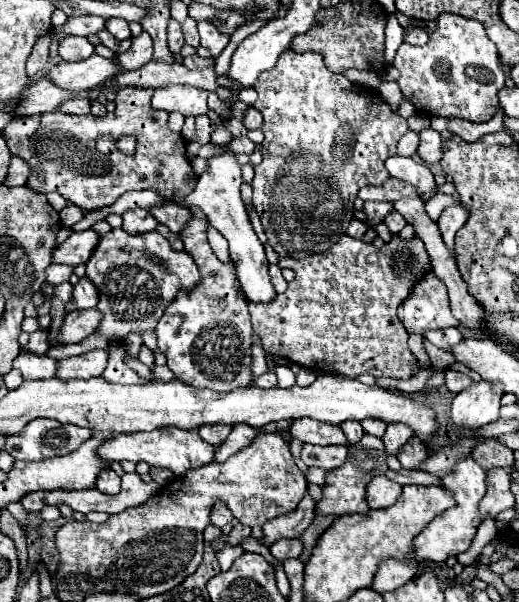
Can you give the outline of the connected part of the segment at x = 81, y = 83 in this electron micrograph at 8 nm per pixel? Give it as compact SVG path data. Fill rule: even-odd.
M93 53L85 61L75 61L75 63L61 61L45 77L49 77L49 81L53 81L53 85L57 87L77 93L81 89L95 89L99 83L107 81L113 75L115 75L115 65L109 59Z

